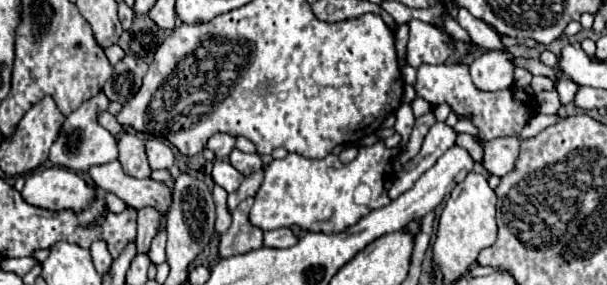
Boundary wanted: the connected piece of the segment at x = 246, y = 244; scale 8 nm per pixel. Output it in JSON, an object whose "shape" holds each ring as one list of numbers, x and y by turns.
{"shape":[[247,197,233,211,233,223,219,239,219,259,235,257,235,253,249,253,263,247,263,231,247,221,253,199]]}

